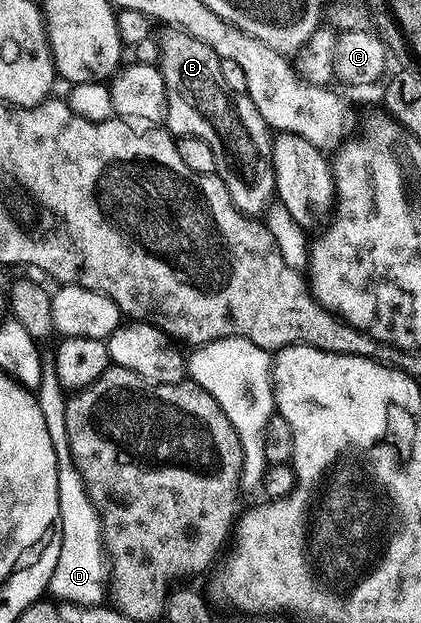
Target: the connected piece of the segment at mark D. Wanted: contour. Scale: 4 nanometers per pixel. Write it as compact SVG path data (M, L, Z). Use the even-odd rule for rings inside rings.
M49 359L42 364L41 382L35 391L39 411L43 411L43 423L47 423L47 435L55 447L55 463L59 479L59 519L61 520L61 542L59 563L51 571L50 598L71 605L99 605L107 597L107 557L103 552L101 520L85 491L85 484L71 459L67 423L65 422L66 392L57 379L57 362Z

